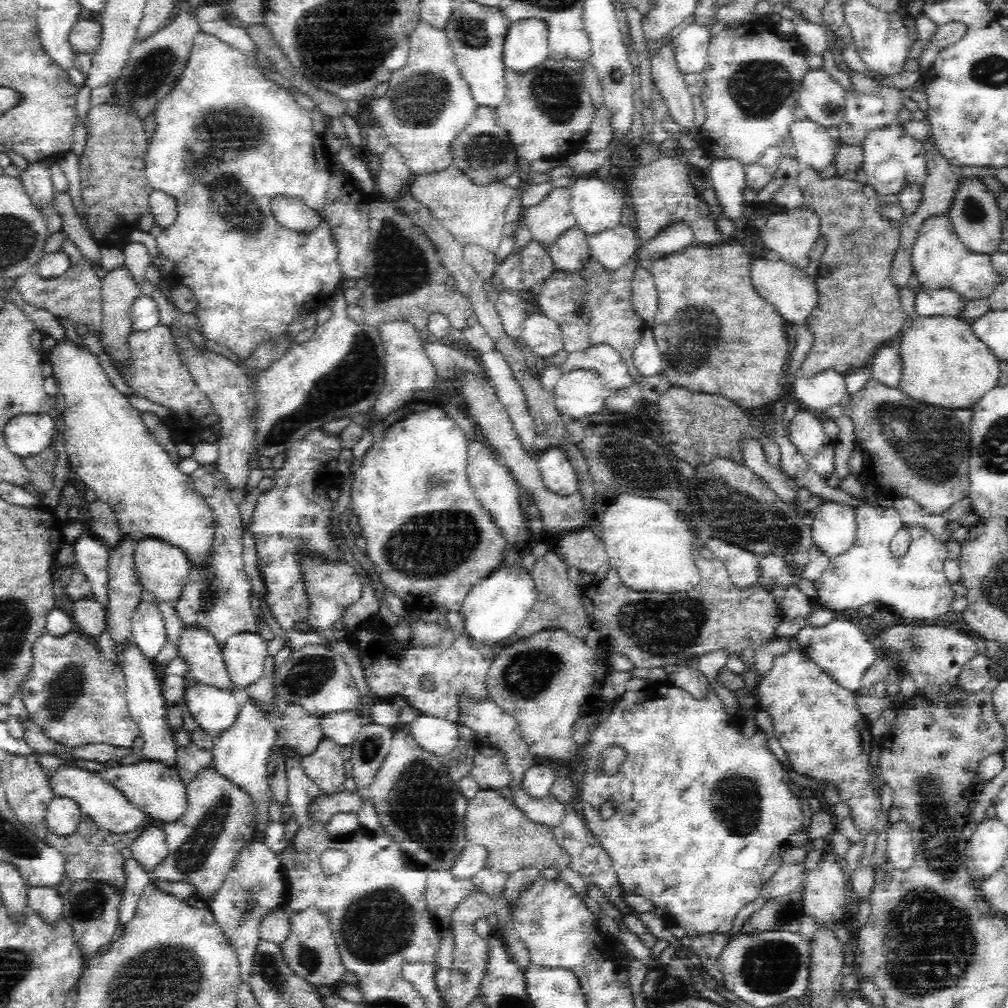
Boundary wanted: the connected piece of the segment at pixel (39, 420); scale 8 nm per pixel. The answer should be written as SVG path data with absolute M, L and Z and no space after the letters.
M50 414L18 416L6 426L8 450L20 458L34 458L54 444L56 422Z

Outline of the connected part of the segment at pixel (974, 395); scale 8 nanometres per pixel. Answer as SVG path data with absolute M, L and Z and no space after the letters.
M950 316L912 320L900 342L900 356L902 374L896 384L898 392L928 406L970 410L982 396L998 388L1000 362L986 344L972 336L964 322Z

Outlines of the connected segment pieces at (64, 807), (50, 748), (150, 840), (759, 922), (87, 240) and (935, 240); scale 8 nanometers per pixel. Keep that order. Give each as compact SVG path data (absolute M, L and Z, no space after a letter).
M52 798L44 810L44 826L54 836L70 836L80 826L82 812L70 798Z
M22 690L16 694L16 698L10 704L10 714L14 716L22 716L24 724L26 724L26 742L36 750L36 752L48 752L48 754L56 754L56 752L72 752L76 756L80 756L82 760L96 760L100 766L110 766L112 760L116 758L128 758L132 754L132 748L118 748L112 744L94 744L94 746L82 746L82 748L62 748L56 746L44 732L40 726L36 726L28 714L26 714L26 706L22 702Z
M152 822L146 826L146 830L134 840L132 844L134 858L146 868L152 870L160 860L166 858L168 854L168 844L166 844L166 830L160 826L152 826Z
M810 850L806 862L802 864L802 884L776 900L768 900L762 910L758 910L756 914L752 914L748 918L748 922L742 926L742 930L736 934L734 930L726 932L724 936L728 936L732 942L736 936L756 936L762 932L792 932L796 934L802 926L802 918L804 914L804 886L806 886L806 878L808 874L818 868L820 862L824 862L826 858L826 850Z
M56 192L54 210L58 210L62 214L62 218L64 218L64 230L68 232L68 238L82 252L82 258L90 260L92 264L96 264L96 268L100 268L102 266L102 246L94 240L94 236L90 234L90 230L78 218L78 212L74 210L74 204L72 204L70 196Z
M938 216L930 218L922 224L918 240L914 244L914 272L918 274L924 290L926 288L954 288L960 290L966 296L966 302L978 300L978 298L990 298L990 294L996 290L996 268L992 266L992 258L986 254L972 252L958 236L950 216Z

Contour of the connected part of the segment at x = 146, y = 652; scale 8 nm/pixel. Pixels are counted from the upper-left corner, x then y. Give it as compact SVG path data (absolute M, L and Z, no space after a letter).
M142 602L132 616L132 644L144 658L154 660L166 642L166 622L154 602Z

